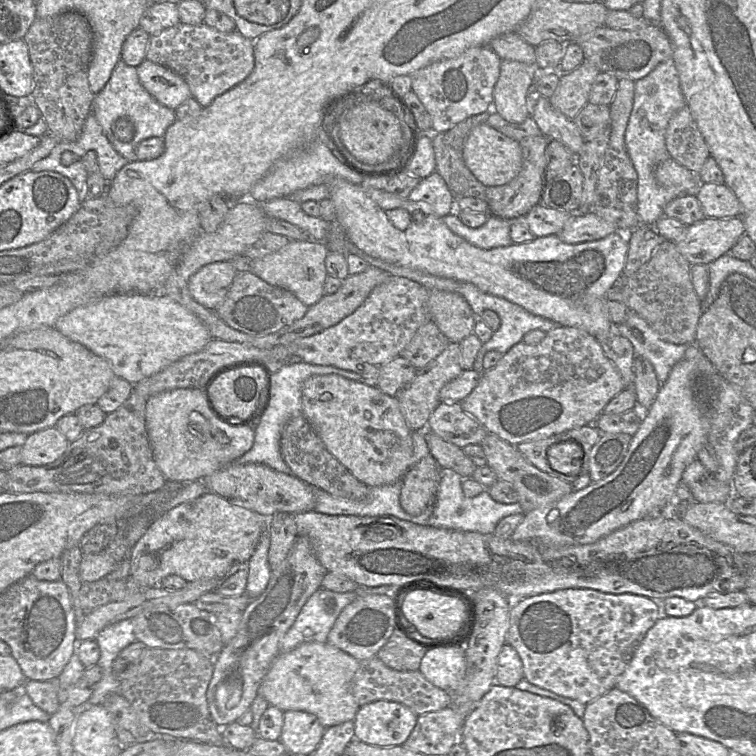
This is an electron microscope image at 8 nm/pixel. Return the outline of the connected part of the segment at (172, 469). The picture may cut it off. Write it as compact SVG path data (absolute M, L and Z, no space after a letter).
M180 388L150 396L146 401L145 427L154 461L166 481L189 483L227 466L245 454L253 445L254 429L232 426L219 420L208 407L200 388Z

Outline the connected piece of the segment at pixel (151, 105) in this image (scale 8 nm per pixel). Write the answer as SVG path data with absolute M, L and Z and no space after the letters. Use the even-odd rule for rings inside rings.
M122 59L117 62L104 88L94 96L91 113L113 148L128 162L138 160L135 147L139 142L151 137L163 138L168 127L176 121L175 110L159 103L140 83L136 67L127 65ZM119 118L127 118L133 123L134 135L129 142L117 139L112 131Z

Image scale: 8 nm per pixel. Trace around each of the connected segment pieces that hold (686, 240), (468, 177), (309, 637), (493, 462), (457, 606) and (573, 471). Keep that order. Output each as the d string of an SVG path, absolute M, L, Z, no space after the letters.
M742 217L733 218L705 218L687 226L685 236L676 242L678 251L691 264L708 265L723 255L729 254L738 239L745 234Z
M489 112L471 116L448 131L438 132L432 140L435 171L444 179L455 198L473 197L487 202L486 186L468 169L463 149L470 131L485 123Z
M383 585L378 587L359 587L355 591L344 593L332 592L319 588L307 599L290 628L286 631L280 642L280 653L287 653L305 642L324 643L331 628L341 611L355 598L368 594L385 594L391 597L397 586Z
M492 433L486 435L480 446L487 458L487 465L494 471L498 480L504 480L512 484L518 495L517 502L521 505L523 512L529 512L555 502L574 491L571 484L541 471L528 462L516 446Z
M430 591L410 592L402 609L407 620L428 639L451 639L464 628L468 611L455 597Z
M575 441L560 442L548 448L547 459L555 471L577 477L581 473L583 449Z

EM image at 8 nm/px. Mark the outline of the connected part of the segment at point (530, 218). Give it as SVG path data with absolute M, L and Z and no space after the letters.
M539 203L524 216L524 221L535 237L542 237L558 234L573 214Z

